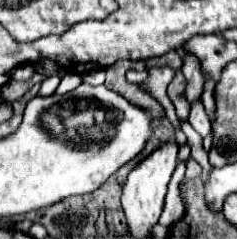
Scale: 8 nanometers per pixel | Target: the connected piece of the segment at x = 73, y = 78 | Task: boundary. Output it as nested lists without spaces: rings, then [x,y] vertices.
[[[68,71],[65,73],[65,76],[62,77],[55,93],[58,95],[67,94],[77,88],[81,83],[82,78],[79,74]]]

